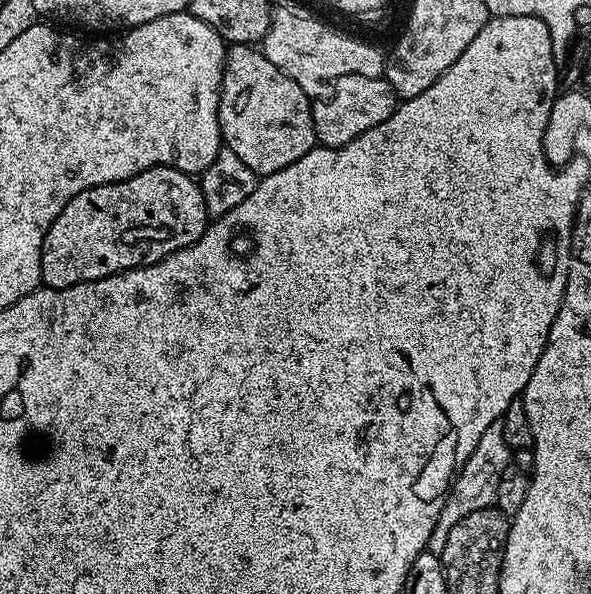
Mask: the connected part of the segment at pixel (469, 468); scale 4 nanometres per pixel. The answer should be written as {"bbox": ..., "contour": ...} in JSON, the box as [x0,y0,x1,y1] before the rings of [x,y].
{"bbox":[428,422,510,556],"contour":[[[500,422],[490,425],[486,433],[482,433],[482,441],[474,445],[474,453],[470,453],[470,457],[460,468],[450,488],[450,494],[447,496],[446,506],[438,525],[434,525],[434,533],[428,542],[428,550],[440,556],[450,529],[459,519],[466,517],[466,513],[478,513],[478,509],[486,509],[495,504],[498,481],[504,470],[508,468],[509,462],[510,449],[506,445],[506,437],[502,437],[502,425]]]}

